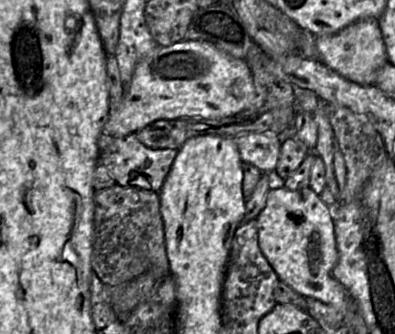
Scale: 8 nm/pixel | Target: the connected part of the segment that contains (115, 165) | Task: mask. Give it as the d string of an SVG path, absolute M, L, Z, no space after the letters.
M132 133L115 137L107 148L100 151L99 163L104 165L115 182L123 187L159 192L177 153L177 149L150 149L137 139L135 133Z

